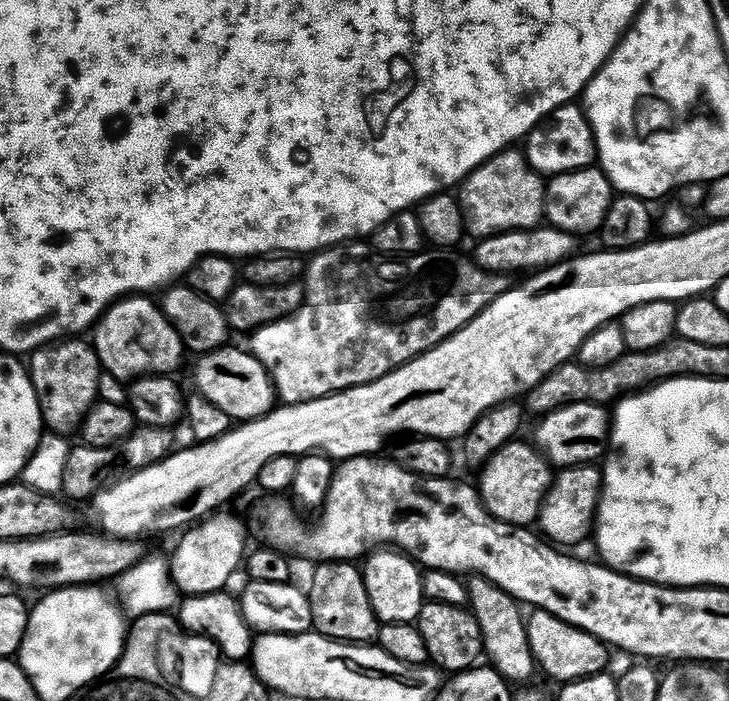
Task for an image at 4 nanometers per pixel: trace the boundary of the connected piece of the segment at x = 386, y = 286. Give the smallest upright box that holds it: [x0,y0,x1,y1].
[250,246,510,405]

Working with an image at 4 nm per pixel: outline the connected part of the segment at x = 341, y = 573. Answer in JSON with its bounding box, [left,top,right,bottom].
[306,562,381,645]

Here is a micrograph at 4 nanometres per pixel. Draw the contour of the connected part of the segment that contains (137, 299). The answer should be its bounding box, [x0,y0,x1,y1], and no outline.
[94,294,186,382]

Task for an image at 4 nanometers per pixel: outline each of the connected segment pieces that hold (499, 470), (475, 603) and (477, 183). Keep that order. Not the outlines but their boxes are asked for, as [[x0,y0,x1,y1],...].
[[478,443,553,526],[466,574,538,682],[463,150,545,238]]

